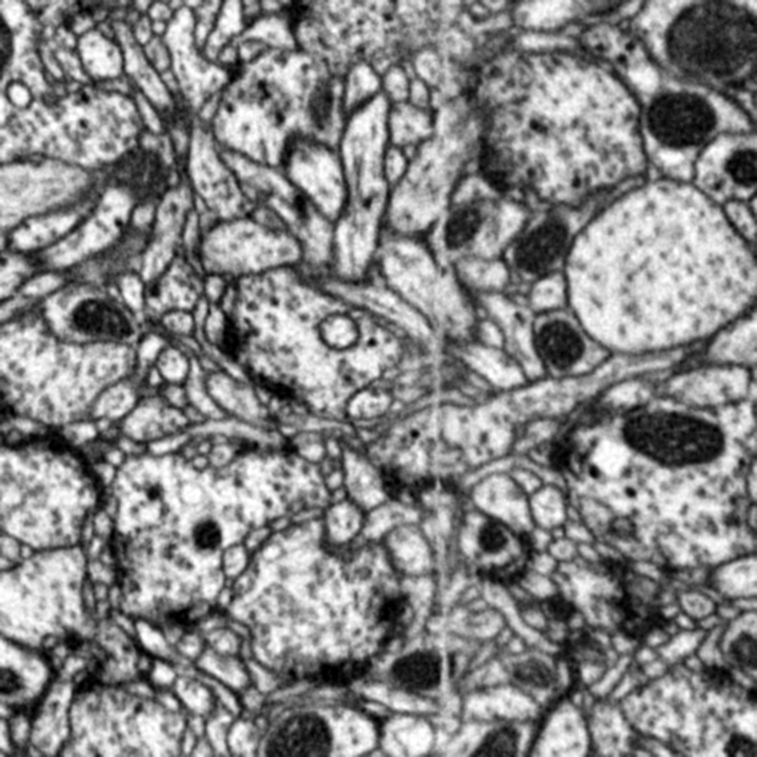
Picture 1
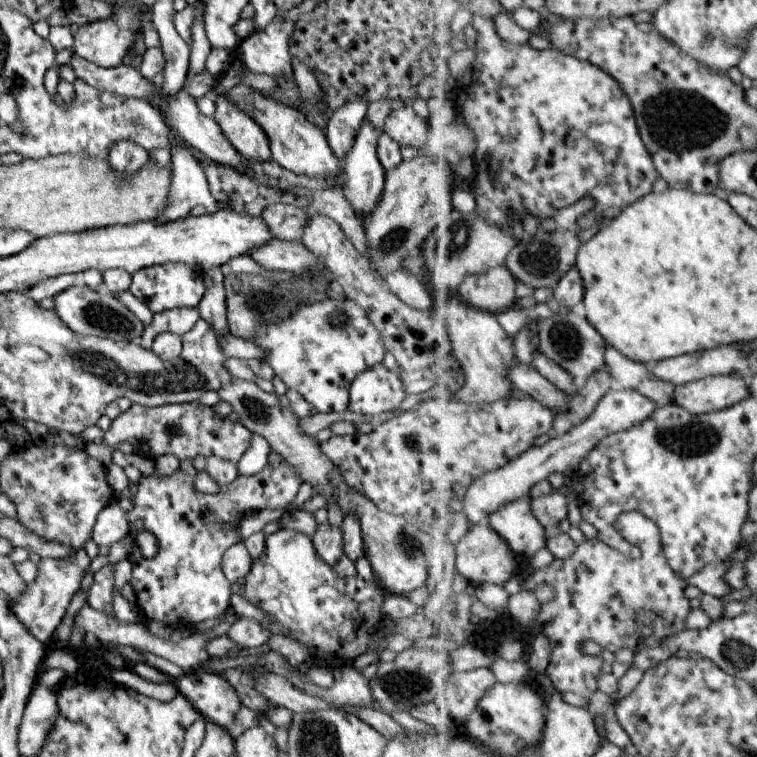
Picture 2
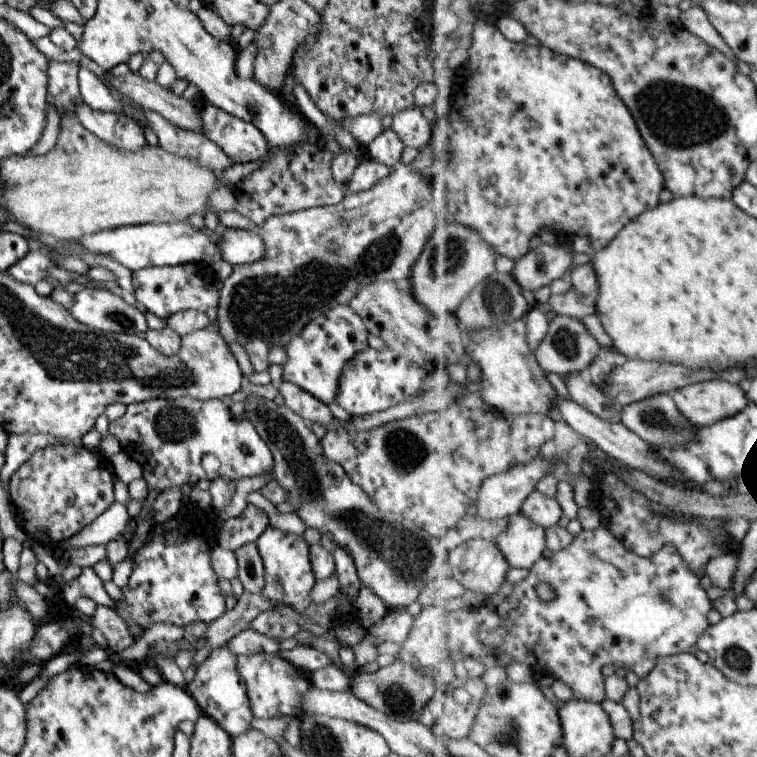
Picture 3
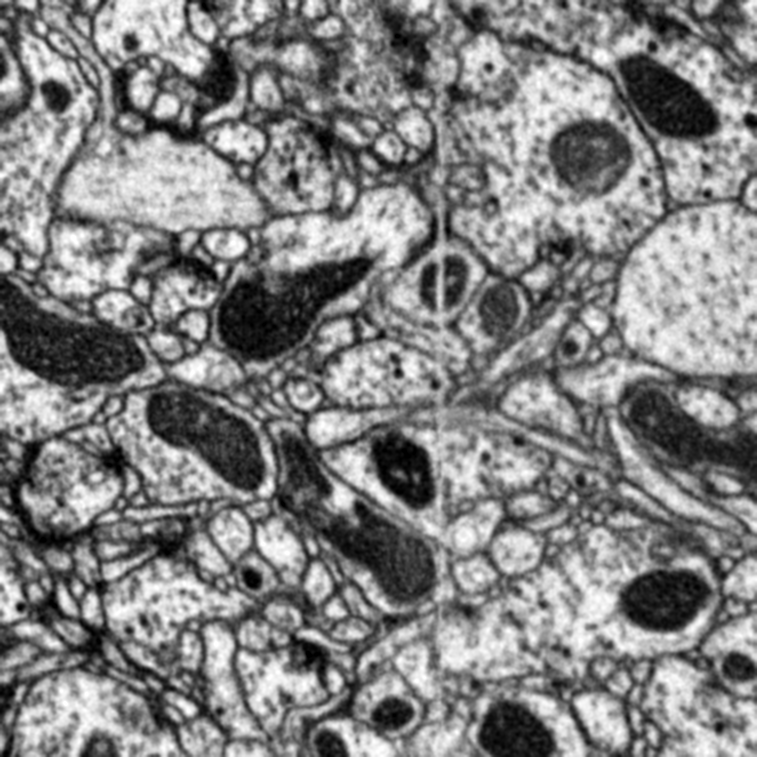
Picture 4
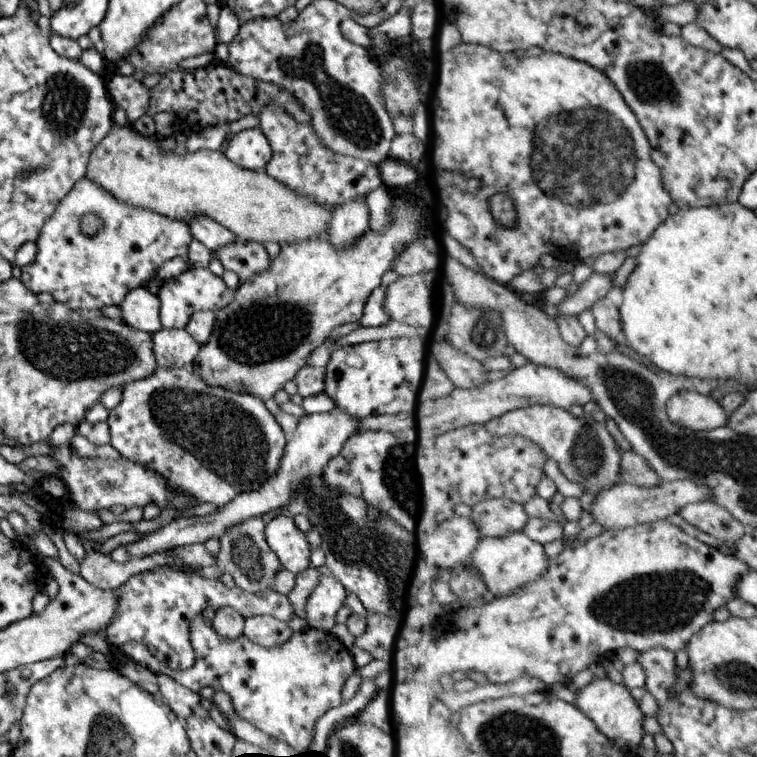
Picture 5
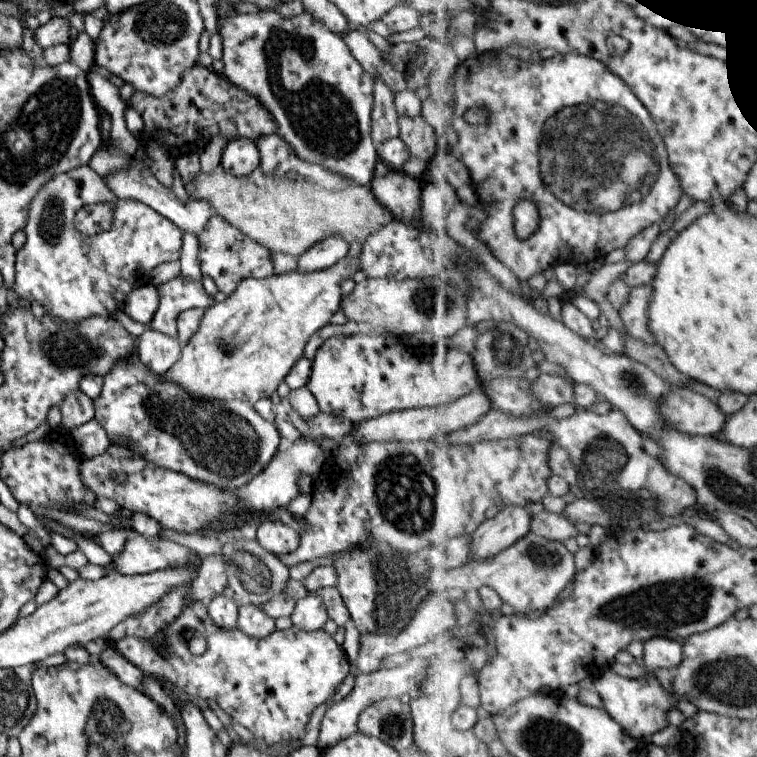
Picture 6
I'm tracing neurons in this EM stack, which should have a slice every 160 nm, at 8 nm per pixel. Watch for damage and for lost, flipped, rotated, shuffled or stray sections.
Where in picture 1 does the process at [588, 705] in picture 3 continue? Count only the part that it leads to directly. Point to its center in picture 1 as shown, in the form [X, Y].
[563, 748]

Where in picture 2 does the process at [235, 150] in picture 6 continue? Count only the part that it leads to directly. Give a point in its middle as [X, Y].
[245, 136]

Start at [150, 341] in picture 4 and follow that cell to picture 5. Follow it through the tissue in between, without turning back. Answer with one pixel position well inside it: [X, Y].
[171, 347]

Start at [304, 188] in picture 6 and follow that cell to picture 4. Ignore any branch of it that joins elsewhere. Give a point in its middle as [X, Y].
[152, 179]

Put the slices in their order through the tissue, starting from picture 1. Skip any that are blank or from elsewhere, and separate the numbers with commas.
1, 2, 3, 4, 5, 6

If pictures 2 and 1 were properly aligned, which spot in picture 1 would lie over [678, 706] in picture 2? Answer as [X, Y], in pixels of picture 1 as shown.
[681, 707]

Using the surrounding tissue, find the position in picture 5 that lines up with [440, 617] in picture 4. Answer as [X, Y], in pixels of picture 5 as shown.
[426, 617]

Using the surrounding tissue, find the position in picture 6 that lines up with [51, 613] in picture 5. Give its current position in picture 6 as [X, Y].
[45, 613]

